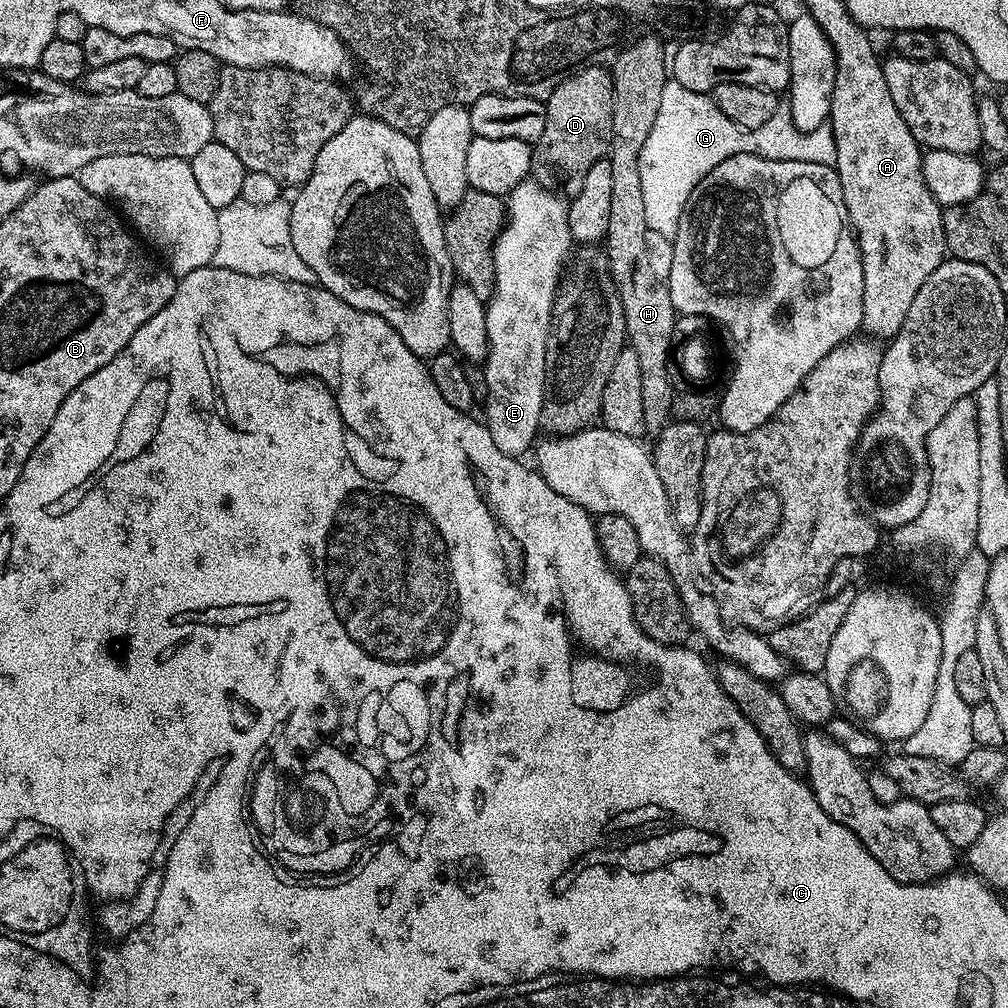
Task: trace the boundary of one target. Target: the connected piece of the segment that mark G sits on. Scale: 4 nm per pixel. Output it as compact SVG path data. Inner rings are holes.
M668 78L662 90L658 116L640 152L642 197L648 231L669 238L675 236L678 218L682 218L686 198L690 198L694 186L698 186L698 182L702 182L702 178L718 166L718 162L726 162L726 158L743 152L771 160L835 165L836 139L828 124L809 132L798 130L792 125L792 115L784 106L763 126L740 128L733 120L726 118L722 110L718 110L711 95L686 90L686 86Z

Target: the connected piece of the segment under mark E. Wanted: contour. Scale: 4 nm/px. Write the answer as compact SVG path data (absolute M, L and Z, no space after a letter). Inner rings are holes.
M532 178L524 180L508 193L504 227L492 245L492 291L486 300L488 355L482 364L489 386L486 423L490 438L494 438L494 446L498 446L498 450L507 456L523 457L523 452L533 447L537 439L536 432L541 431L540 415L546 382L546 338L548 328L552 325L552 307L562 281L562 269L573 248L574 241L568 225L568 204L563 195Z

